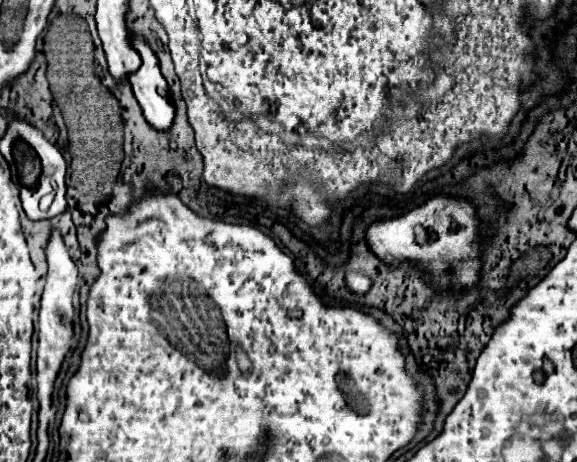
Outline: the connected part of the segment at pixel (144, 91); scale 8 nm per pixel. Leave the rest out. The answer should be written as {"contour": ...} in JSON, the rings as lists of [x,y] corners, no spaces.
{"contour":[[[132,37],[132,45],[142,57],[140,69],[128,77],[132,91],[144,111],[146,121],[156,131],[168,131],[174,125],[176,109],[170,99],[166,79],[160,73],[158,57],[152,53],[152,49],[142,37]]]}

